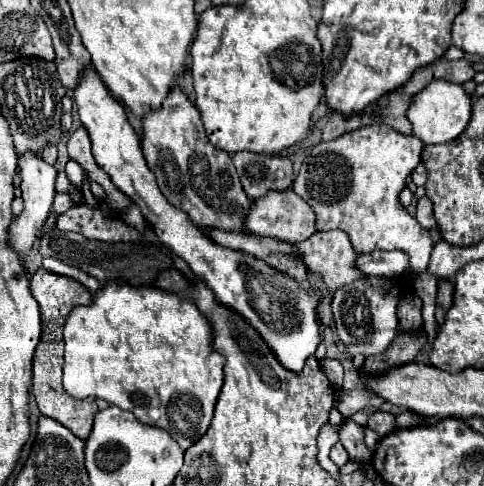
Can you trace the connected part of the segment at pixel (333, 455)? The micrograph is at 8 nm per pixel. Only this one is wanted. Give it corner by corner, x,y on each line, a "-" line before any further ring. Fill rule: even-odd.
336,443
336,445
332,447
332,451
330,451
330,459
332,459
338,467
342,467
342,465
348,461
348,453
346,453
346,449
344,449
342,443

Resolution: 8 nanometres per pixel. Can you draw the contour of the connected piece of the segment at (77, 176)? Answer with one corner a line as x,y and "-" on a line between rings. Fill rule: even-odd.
68,161
66,163
66,175
68,175
68,179
80,189
80,185
82,185
82,179
84,179
84,171
82,171
82,167
76,163
76,161

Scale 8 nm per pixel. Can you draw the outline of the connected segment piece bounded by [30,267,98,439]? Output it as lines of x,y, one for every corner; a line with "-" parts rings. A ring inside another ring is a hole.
40,267
32,275
30,289
32,289
34,299
40,305
40,315
42,315
42,337
40,337
40,343
38,343
36,353
34,353
32,395
34,395
42,415
60,421
76,437
86,439
92,431
94,415
96,415
98,409
94,405
94,399
74,399
62,389
62,363
64,363
64,359
62,359
62,327
64,327
64,321
66,321
68,313
76,305
90,305
92,303
92,293
84,285
80,285
78,281
74,281
70,277
64,277
64,275
48,273
44,267

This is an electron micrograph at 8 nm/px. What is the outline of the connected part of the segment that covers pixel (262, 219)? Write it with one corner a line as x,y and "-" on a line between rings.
286,189
286,193
268,193
262,197
262,201
254,201
254,209
250,209
250,217
246,221
248,231
260,237
274,237
278,241
288,243
300,243
306,241
316,231
316,215
292,189

